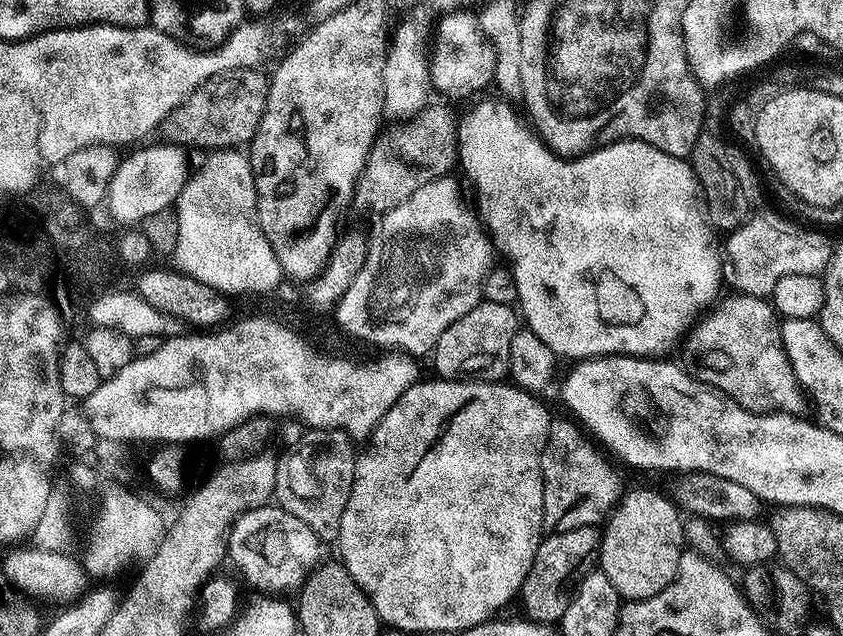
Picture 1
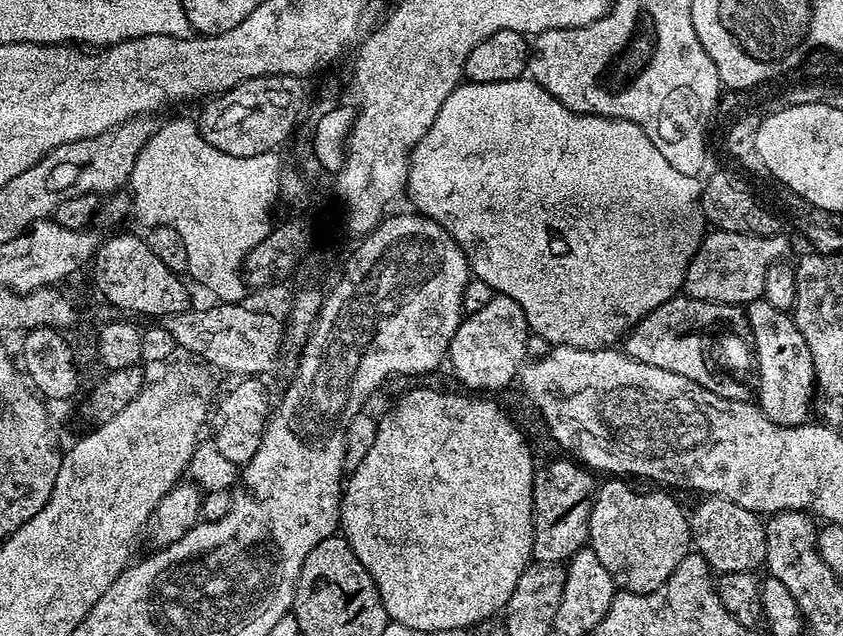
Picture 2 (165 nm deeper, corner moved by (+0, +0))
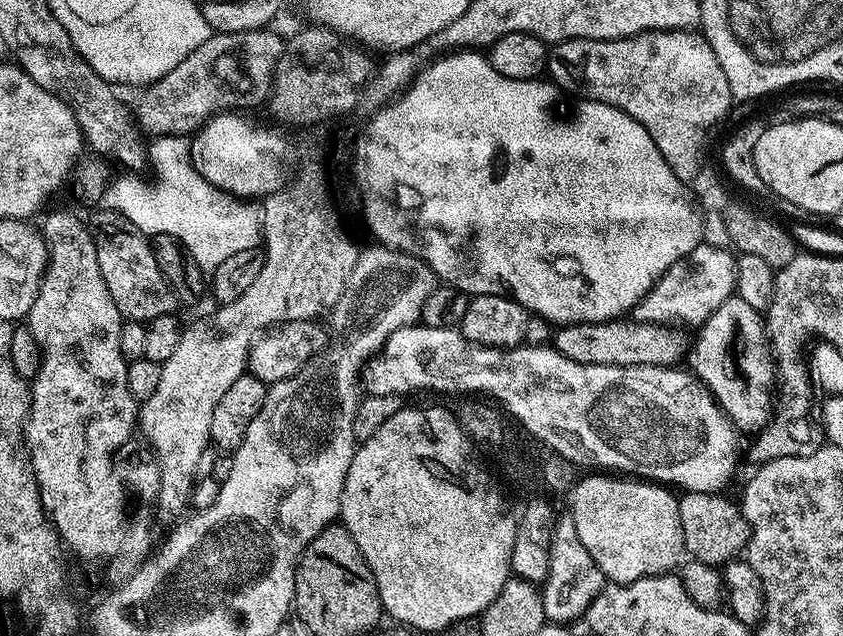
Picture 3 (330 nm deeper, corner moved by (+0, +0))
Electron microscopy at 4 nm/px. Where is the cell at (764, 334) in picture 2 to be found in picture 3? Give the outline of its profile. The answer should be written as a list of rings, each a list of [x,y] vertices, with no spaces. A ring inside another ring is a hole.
[[[733,294],[718,306],[718,310],[714,310],[714,314],[710,314],[699,332],[696,345],[690,348],[691,371],[712,393],[737,430],[749,434],[759,432],[770,423],[774,411],[774,356],[761,313],[754,306],[746,306],[740,296]]]

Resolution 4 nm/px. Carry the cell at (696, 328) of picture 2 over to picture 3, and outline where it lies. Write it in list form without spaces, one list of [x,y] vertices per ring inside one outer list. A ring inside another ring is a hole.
[[[630,318],[607,320],[601,324],[565,324],[555,329],[551,337],[551,347],[558,354],[574,362],[597,364],[598,366],[672,366],[677,363],[680,355],[685,355],[686,344],[674,333],[668,332],[661,324],[645,324]],[[629,319],[629,320],[628,320]]]

